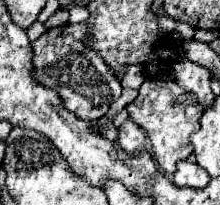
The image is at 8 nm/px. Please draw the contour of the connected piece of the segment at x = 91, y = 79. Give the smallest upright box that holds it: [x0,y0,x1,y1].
[33,24,123,120]

